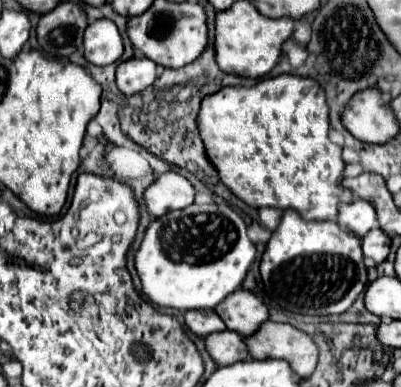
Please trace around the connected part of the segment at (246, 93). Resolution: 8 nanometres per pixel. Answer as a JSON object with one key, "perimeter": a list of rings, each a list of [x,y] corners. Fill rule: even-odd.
{"perimeter":[[[282,74],[276,78],[264,78],[254,86],[222,88],[202,100],[196,122],[204,142],[204,152],[218,170],[220,180],[248,206],[292,208],[306,220],[336,220],[338,204],[352,200],[352,192],[340,184],[340,174],[344,170],[342,148],[328,138],[330,118],[326,98],[318,82],[312,78]]]}

